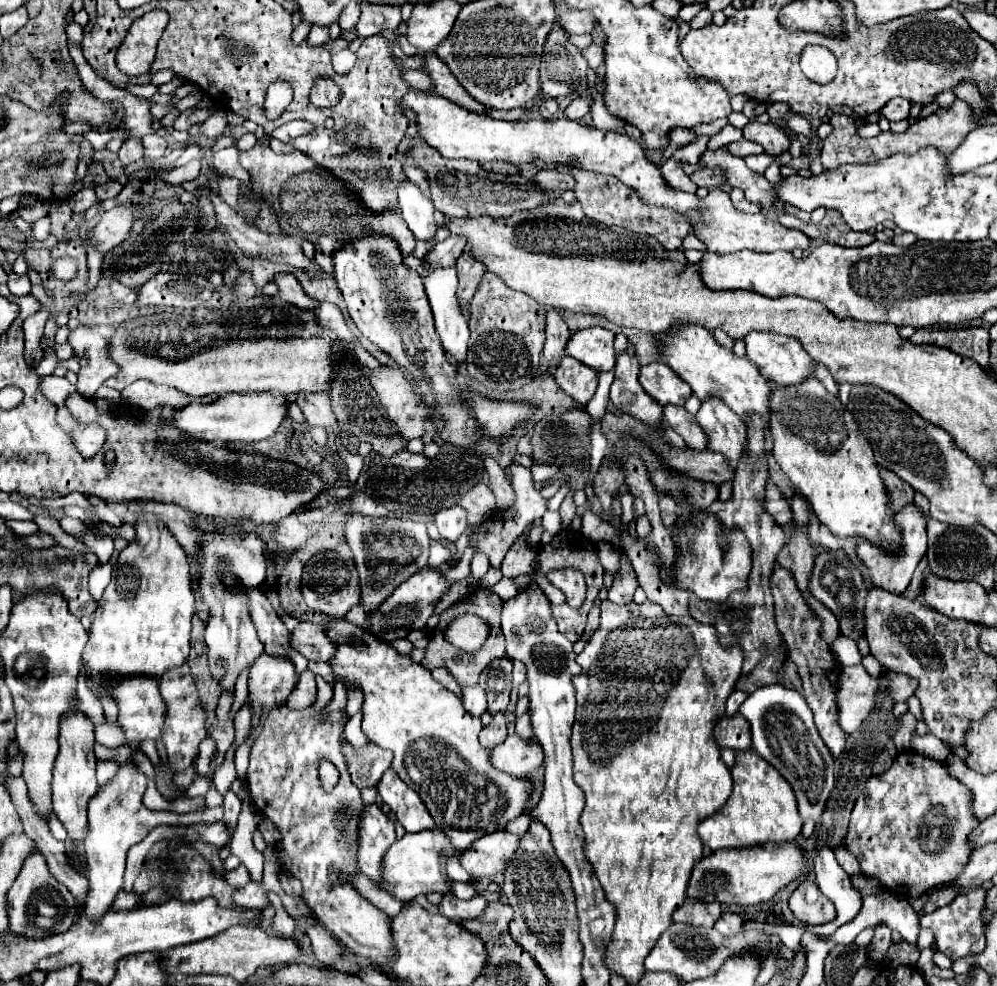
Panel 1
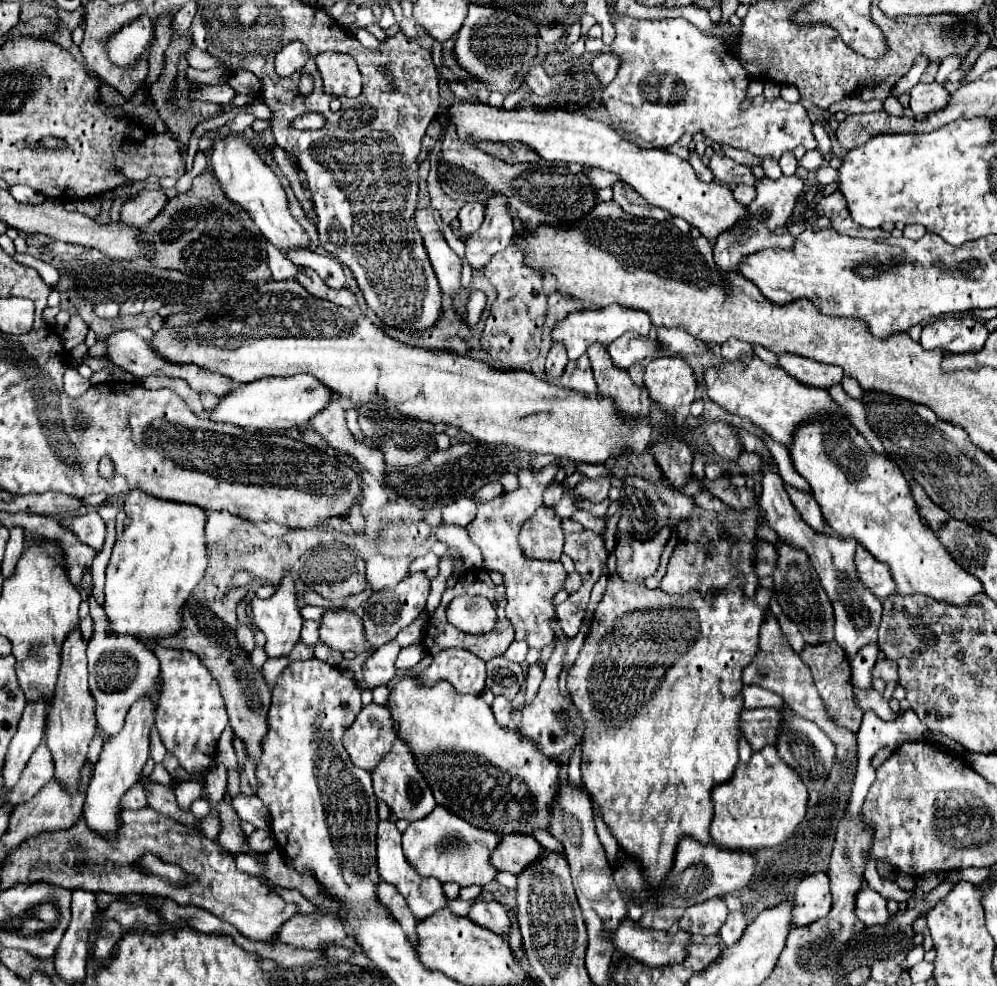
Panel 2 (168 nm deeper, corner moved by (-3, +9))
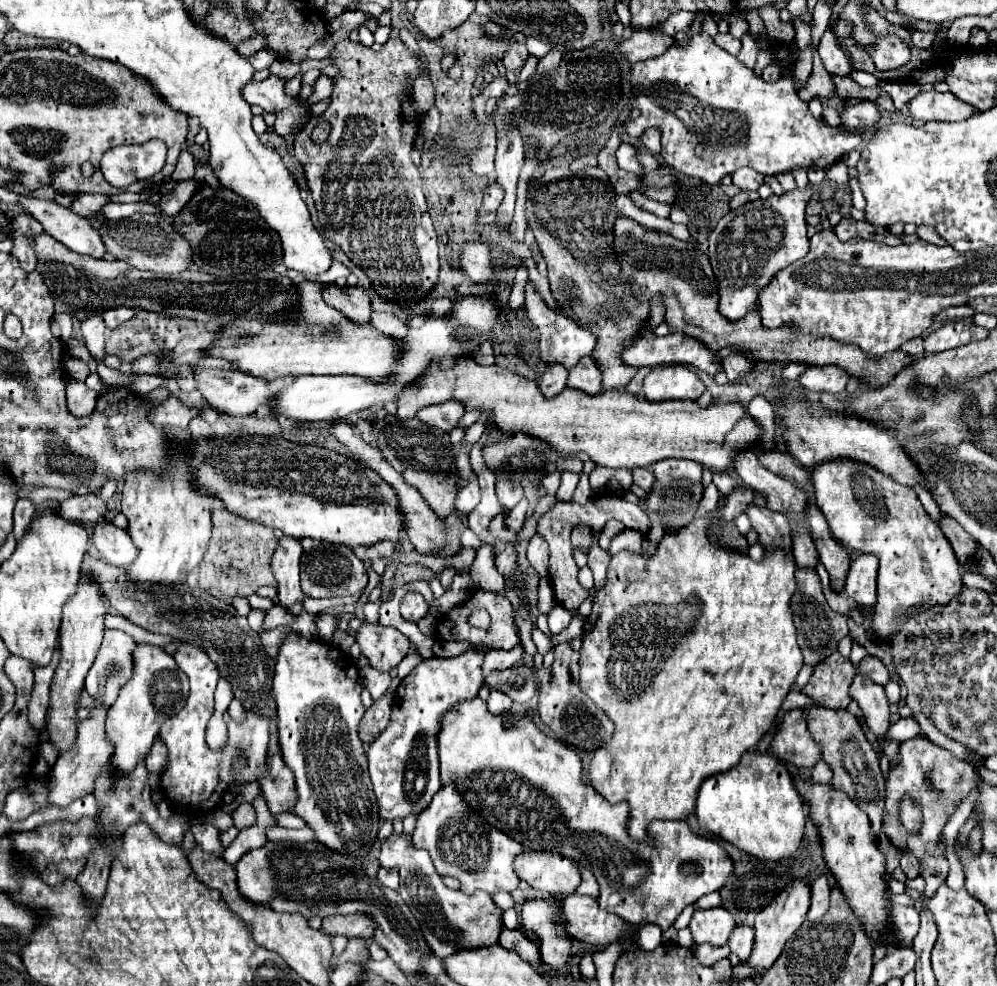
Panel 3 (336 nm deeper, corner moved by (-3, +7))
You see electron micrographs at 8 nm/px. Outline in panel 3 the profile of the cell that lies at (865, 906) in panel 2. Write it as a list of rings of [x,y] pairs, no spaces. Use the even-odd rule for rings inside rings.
[[[889,906],[889,920],[893,920],[893,934],[899,936],[905,946],[911,946],[919,930],[919,912],[907,906]]]

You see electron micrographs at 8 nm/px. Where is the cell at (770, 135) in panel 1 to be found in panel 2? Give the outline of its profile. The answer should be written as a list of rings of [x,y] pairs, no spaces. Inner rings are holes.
[[[619,16],[613,18],[613,24],[617,28],[617,38],[611,44],[611,50],[621,58],[621,68],[615,80],[603,92],[603,102],[613,120],[613,128],[633,132],[655,148],[665,148],[669,144],[675,144],[685,132],[687,134],[703,132],[713,144],[747,150],[755,156],[761,158],[767,156],[773,160],[779,160],[783,152],[793,152],[797,146],[803,146],[805,150],[817,148],[817,140],[811,134],[811,120],[807,116],[807,110],[799,102],[789,104],[783,98],[775,98],[775,100],[765,100],[759,106],[751,102],[747,110],[741,110],[751,78],[747,76],[739,60],[733,54],[729,54],[729,50],[725,50],[727,46],[721,42],[721,38],[713,38],[699,32],[691,22],[683,18],[675,20],[667,18],[651,22],[651,20],[635,20]],[[663,76],[669,76],[673,82],[681,84],[683,94],[679,96],[671,94],[673,98],[669,98],[669,102],[665,96],[657,94],[657,78]]]

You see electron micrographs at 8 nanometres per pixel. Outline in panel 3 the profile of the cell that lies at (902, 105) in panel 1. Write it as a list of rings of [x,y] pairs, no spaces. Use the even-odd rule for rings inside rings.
[[[919,92],[909,102],[909,114],[921,122],[961,122],[973,114],[973,106],[957,100],[951,92]]]

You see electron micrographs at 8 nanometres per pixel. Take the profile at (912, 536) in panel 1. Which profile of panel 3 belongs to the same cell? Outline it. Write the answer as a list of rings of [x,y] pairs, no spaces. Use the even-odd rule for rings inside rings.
[[[857,554],[851,560],[845,580],[845,592],[857,604],[873,606],[877,602],[877,568],[879,560],[873,554]]]

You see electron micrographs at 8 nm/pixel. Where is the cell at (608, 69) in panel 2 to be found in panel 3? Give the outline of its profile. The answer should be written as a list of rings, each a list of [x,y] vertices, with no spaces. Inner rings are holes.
[[[647,30],[635,32],[629,40],[623,40],[615,50],[629,62],[639,62],[639,60],[647,60],[653,56],[661,56],[669,46],[673,44],[671,36],[665,34],[649,34]]]

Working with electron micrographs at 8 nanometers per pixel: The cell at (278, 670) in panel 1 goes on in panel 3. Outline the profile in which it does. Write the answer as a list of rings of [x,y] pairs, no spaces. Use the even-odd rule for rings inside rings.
[[[283,536],[271,560],[271,570],[277,580],[277,604],[287,608],[293,616],[299,616],[303,610],[303,590],[299,586],[299,560],[301,544],[291,536]]]

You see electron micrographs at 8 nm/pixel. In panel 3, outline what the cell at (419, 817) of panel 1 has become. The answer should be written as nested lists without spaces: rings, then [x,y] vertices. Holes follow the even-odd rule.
[[[467,650],[455,658],[433,656],[431,660],[423,660],[417,668],[413,668],[413,672],[407,678],[403,678],[395,694],[389,726],[367,748],[369,774],[371,774],[373,790],[377,796],[377,804],[379,804],[379,816],[383,820],[395,820],[395,818],[405,818],[409,814],[421,814],[423,808],[427,808],[429,800],[433,800],[433,796],[439,792],[441,782],[439,782],[439,762],[437,762],[437,750],[435,750],[437,730],[439,730],[437,724],[441,714],[453,708],[457,702],[477,696],[479,688],[483,686],[483,672],[481,672],[483,656],[485,652],[481,650]]]

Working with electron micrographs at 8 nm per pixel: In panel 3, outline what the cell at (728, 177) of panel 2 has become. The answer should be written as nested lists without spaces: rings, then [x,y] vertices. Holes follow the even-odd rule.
[[[739,168],[737,172],[733,172],[731,178],[733,184],[739,186],[741,190],[757,190],[763,184],[763,176],[753,168]]]

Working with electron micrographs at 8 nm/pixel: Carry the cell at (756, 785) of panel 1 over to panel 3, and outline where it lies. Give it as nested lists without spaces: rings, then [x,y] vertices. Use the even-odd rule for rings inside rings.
[[[745,752],[741,756],[741,762],[735,768],[707,778],[699,788],[695,816],[703,830],[731,842],[739,850],[759,860],[783,860],[793,856],[793,852],[799,848],[799,842],[803,838],[803,828],[805,828],[803,798],[795,788],[793,774],[781,760],[777,760],[769,752]]]

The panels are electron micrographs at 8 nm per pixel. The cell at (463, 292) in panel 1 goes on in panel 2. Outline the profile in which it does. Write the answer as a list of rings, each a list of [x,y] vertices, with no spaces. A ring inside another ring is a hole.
[[[491,196],[487,200],[487,216],[477,232],[465,240],[465,256],[473,270],[487,266],[495,252],[509,246],[513,240],[513,216],[509,214],[507,196]]]

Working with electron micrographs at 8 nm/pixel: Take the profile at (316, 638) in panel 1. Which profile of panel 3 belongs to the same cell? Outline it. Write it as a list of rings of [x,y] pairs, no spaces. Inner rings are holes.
[[[367,620],[361,622],[355,640],[361,654],[371,662],[373,668],[381,672],[389,672],[393,666],[397,666],[409,650],[409,638],[399,630]]]

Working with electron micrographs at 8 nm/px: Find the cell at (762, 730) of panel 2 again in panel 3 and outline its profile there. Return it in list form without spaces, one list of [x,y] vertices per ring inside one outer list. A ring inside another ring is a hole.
[[[789,710],[777,720],[777,730],[773,734],[773,752],[789,768],[813,768],[821,760],[819,746],[807,732],[803,712]]]

